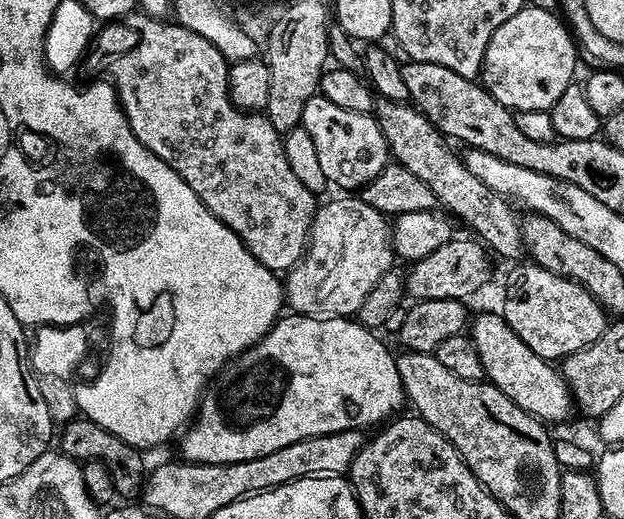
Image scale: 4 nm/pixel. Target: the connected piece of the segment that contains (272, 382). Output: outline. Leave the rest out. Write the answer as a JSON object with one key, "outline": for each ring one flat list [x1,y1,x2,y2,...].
{"outline":[[296,313,282,314,254,347,229,360,205,388,191,422,180,436,180,458,187,463,251,461,275,453,275,449,295,445,295,441,340,431,376,428,392,420,400,412,397,410,406,406,407,396,394,352,389,352,377,335,380,334,353,317,316,319]]}

